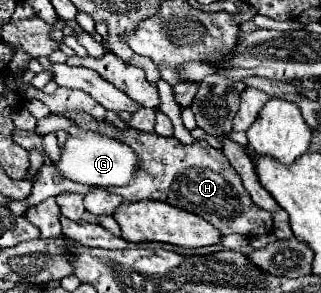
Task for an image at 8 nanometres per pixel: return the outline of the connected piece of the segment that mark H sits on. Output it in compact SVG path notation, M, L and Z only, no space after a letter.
M60 112L60 116L68 118L76 128L82 130L92 130L92 132L100 132L106 134L110 138L118 138L120 142L132 146L132 150L136 152L136 156L140 158L140 166L136 170L136 178L132 178L132 182L128 182L128 186L106 186L106 190L110 194L118 194L122 196L126 202L138 202L138 200L160 200L166 204L172 204L176 208L182 208L186 212L194 212L198 216L202 216L204 220L208 220L212 226L216 226L222 234L242 234L242 236L262 236L262 234L270 234L272 232L272 214L268 214L266 210L258 208L252 200L250 194L244 190L242 180L238 176L238 172L230 166L228 158L220 152L208 146L206 140L198 140L192 146L184 146L180 144L176 138L164 138L158 134L148 134L148 132L138 132L138 130L120 130L116 126L106 126L102 120L96 120L92 114L86 112Z

